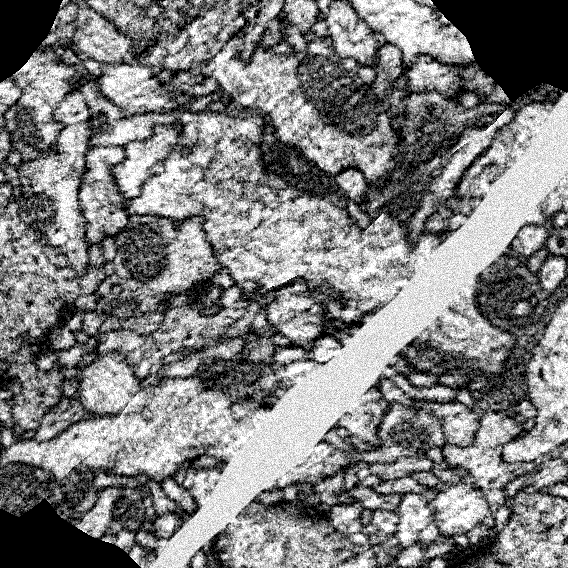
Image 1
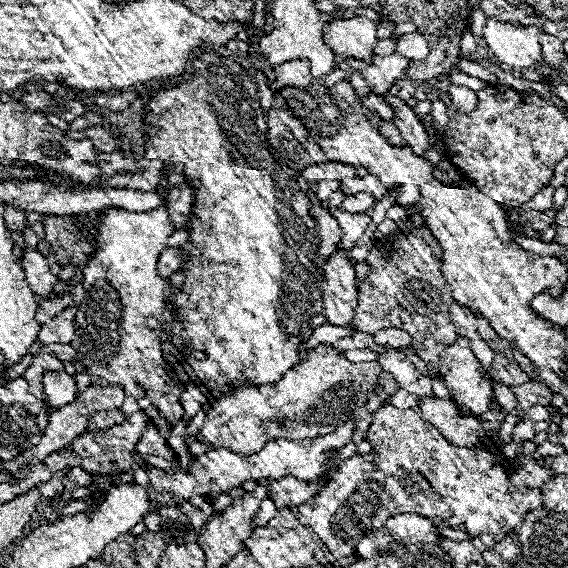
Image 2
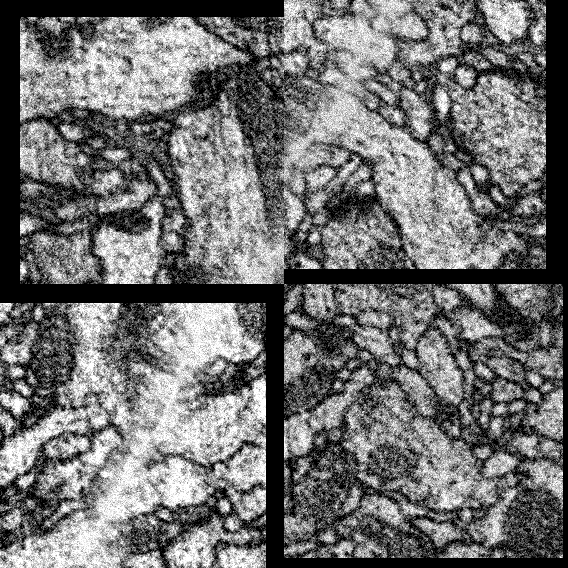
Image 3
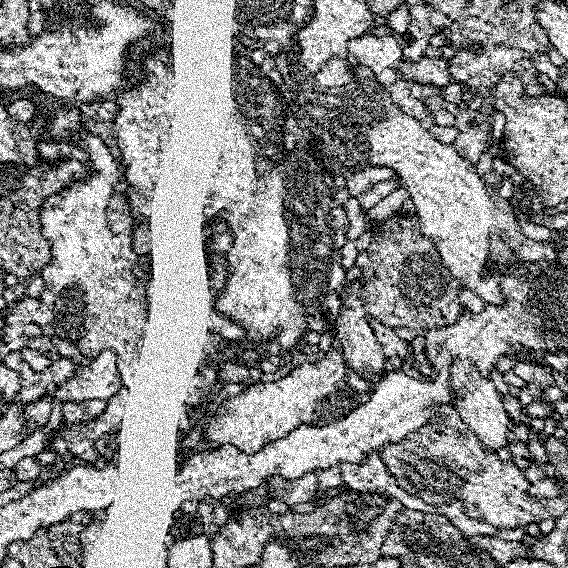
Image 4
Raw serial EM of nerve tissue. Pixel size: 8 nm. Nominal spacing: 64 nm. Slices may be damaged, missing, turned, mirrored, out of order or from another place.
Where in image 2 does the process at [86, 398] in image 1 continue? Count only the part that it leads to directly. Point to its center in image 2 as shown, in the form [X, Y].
[460, 368]

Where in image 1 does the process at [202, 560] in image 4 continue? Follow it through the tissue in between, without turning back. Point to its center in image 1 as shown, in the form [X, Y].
[95, 37]

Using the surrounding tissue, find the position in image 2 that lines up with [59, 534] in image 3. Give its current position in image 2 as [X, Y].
[101, 510]

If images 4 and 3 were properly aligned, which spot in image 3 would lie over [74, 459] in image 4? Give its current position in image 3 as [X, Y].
[69, 502]

